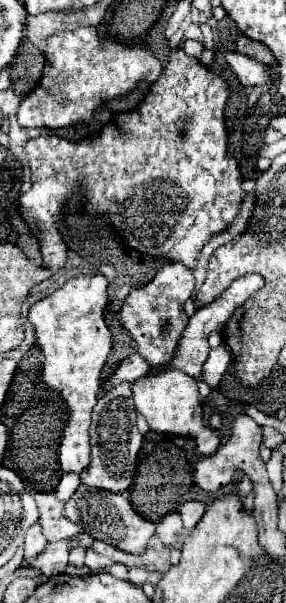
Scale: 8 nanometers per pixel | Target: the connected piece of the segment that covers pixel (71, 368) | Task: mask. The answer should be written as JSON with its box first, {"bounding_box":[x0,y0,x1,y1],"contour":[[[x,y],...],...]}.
{"bounding_box":[28,276,112,438],"contour":[[[104,276],[70,278],[62,288],[38,300],[29,310],[28,320],[32,320],[36,342],[44,352],[44,382],[60,392],[70,408],[70,420],[62,438],[86,438],[92,406],[98,398],[100,372],[112,352],[112,336],[104,322],[106,284]]]}

